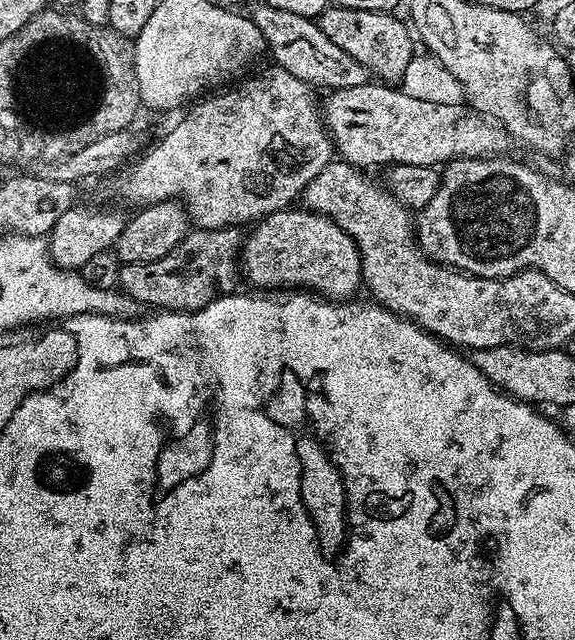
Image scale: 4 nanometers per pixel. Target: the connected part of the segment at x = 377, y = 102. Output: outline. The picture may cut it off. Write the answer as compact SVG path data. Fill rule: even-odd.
M368 84L357 88L332 90L326 97L327 99L322 99L321 102L321 117L333 139L334 149L342 161L360 168L390 168L401 164L438 167L454 158L503 156L510 151L507 149L513 146L511 135L498 122L484 118L476 110L463 104L431 104L426 100L417 100L416 97L407 96L402 88L391 84Z

